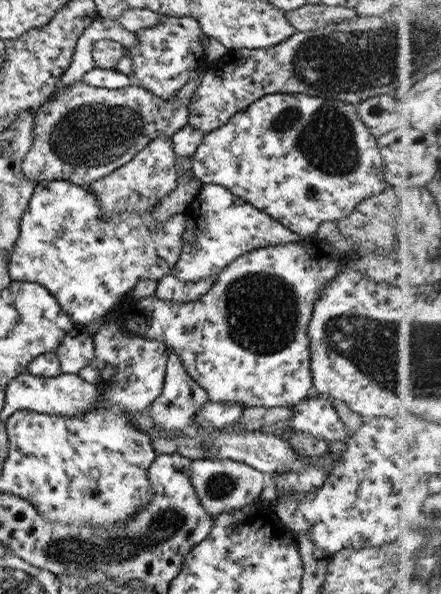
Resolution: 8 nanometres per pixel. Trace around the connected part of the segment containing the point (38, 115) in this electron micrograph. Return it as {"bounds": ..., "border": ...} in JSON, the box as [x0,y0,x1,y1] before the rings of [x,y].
{"bounds":[20,64,206,187],"border":[[[206,64],[197,67],[191,73],[186,85],[178,90],[171,100],[161,100],[135,82],[115,89],[89,86],[82,80],[66,86],[59,94],[53,95],[33,111],[32,141],[20,164],[21,174],[35,183],[60,180],[85,187],[95,179],[130,162],[151,139],[170,137],[187,124],[188,100],[198,85],[202,72],[205,71],[203,66],[206,67]]]}

